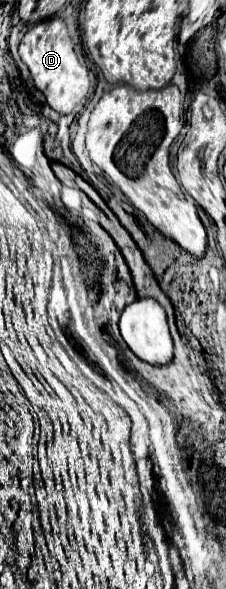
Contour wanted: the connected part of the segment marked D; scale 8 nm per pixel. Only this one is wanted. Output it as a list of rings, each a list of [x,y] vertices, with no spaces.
[[[50,17],[26,31],[20,43],[20,57],[28,65],[30,75],[36,83],[36,87],[46,95],[46,103],[58,111],[58,113],[70,113],[86,95],[90,89],[90,77],[88,67],[80,63],[70,33],[66,29],[64,19]]]

